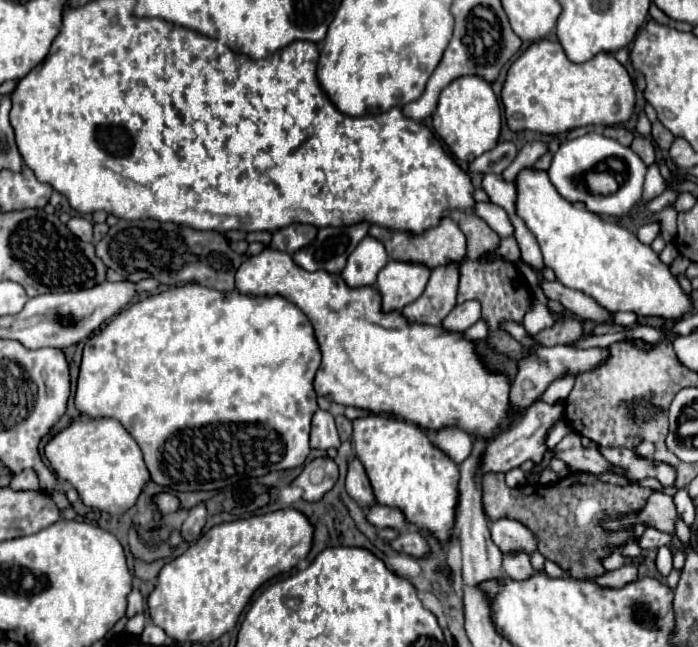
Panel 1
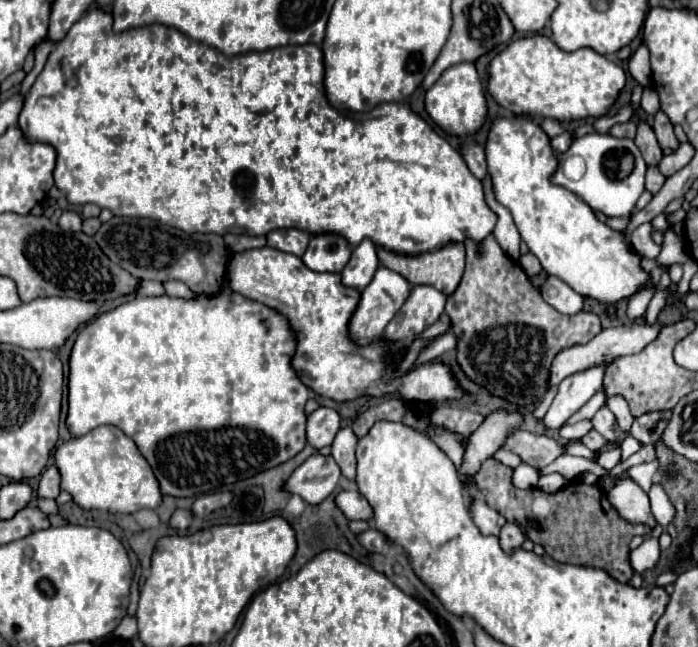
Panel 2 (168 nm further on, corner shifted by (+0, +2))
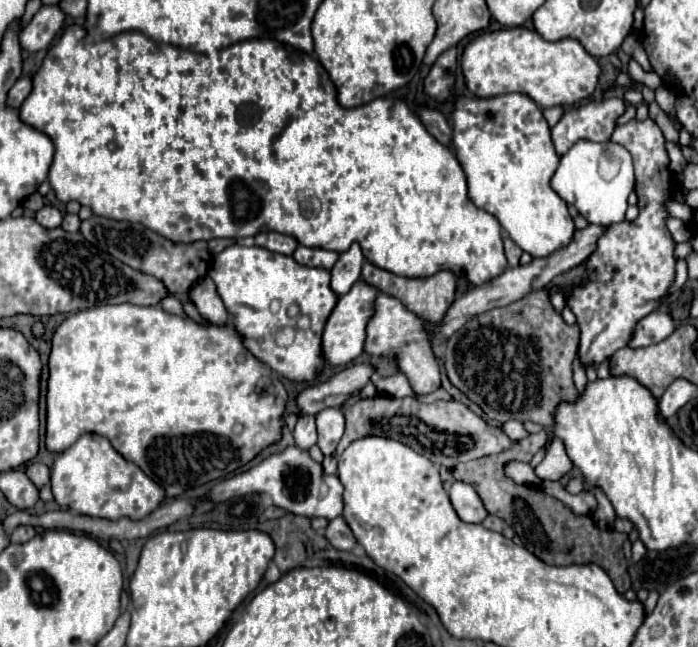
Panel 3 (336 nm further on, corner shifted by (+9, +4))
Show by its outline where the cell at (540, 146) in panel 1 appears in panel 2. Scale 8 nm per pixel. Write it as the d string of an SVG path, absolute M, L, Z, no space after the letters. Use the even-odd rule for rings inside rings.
M543 119L543 121L541 121L541 129L547 133L549 139L553 139L555 135L561 135L561 133L563 133L561 123L555 121L555 119Z

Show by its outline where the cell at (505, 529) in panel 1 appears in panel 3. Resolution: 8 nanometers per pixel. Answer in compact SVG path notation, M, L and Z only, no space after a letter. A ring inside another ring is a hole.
M454 481L448 495L450 495L454 511L458 513L458 517L462 521L482 523L482 519L488 515L482 499L478 497L478 493L476 493L476 489L472 485L462 483L462 481Z

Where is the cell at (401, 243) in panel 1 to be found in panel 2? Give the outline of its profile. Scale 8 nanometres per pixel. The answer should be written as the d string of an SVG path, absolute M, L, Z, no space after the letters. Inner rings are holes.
M447 243L437 251L427 251L427 253L419 253L419 255L403 255L403 253L395 253L395 251L377 247L377 255L379 255L379 261L387 269L399 271L411 285L433 285L433 287L439 287L439 291L443 291L445 295L451 295L455 291L455 287L459 285L459 279L463 275L463 267L465 267L463 243Z

